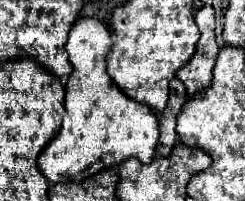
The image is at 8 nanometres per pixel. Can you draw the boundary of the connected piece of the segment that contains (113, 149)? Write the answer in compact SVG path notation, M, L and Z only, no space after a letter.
M78 18L68 34L66 52L74 70L66 82L66 116L56 138L38 156L40 172L54 184L84 180L128 158L138 158L142 164L154 160L160 136L156 114L146 104L130 100L112 82L106 72L110 48L110 32L96 18Z

